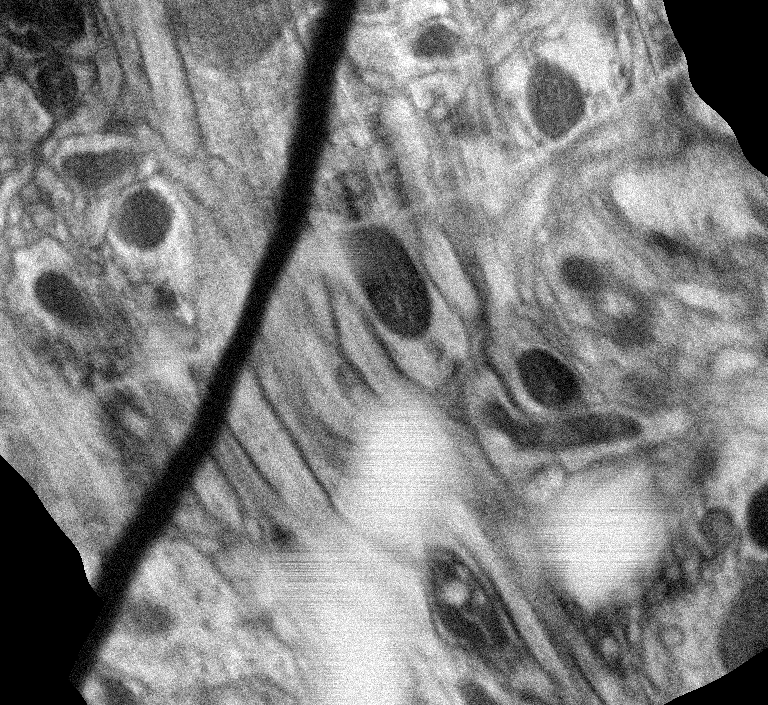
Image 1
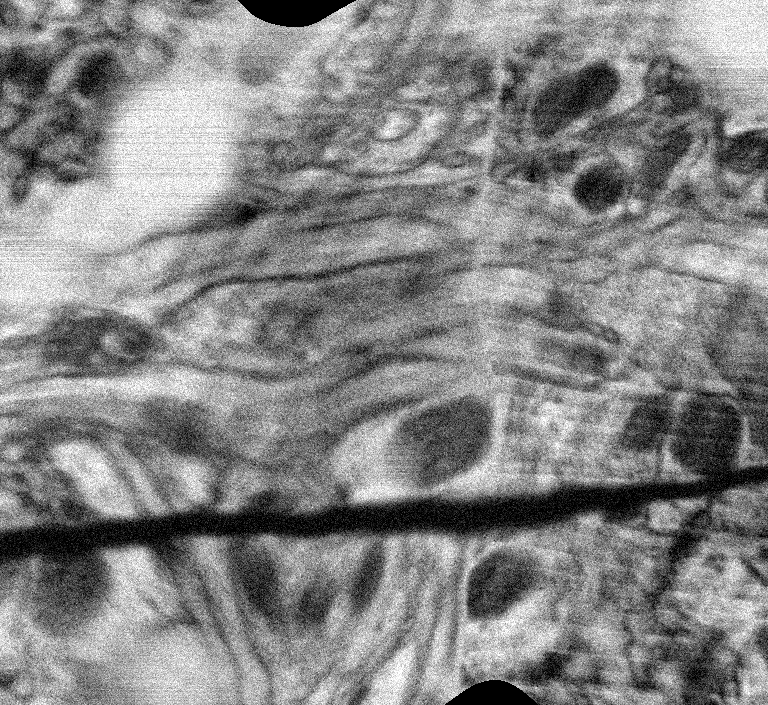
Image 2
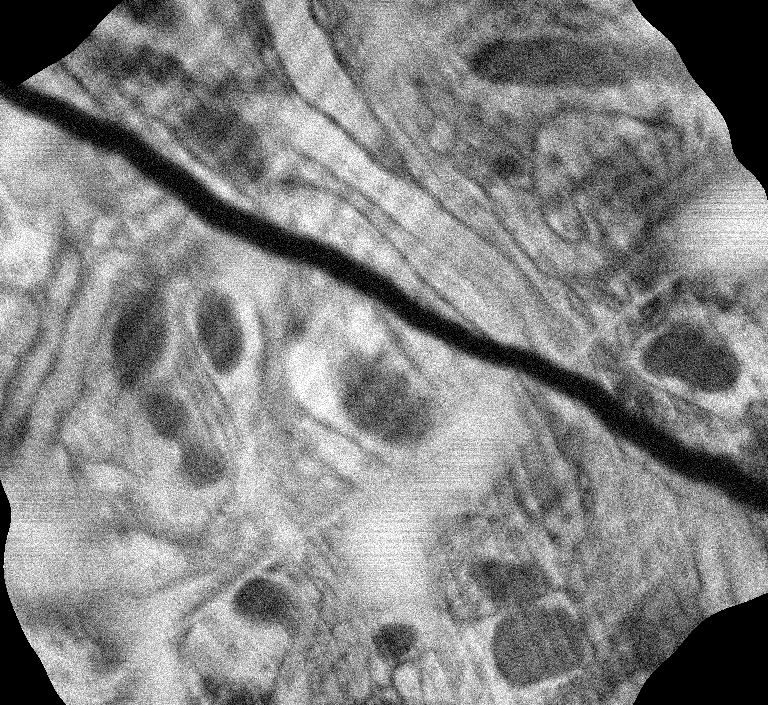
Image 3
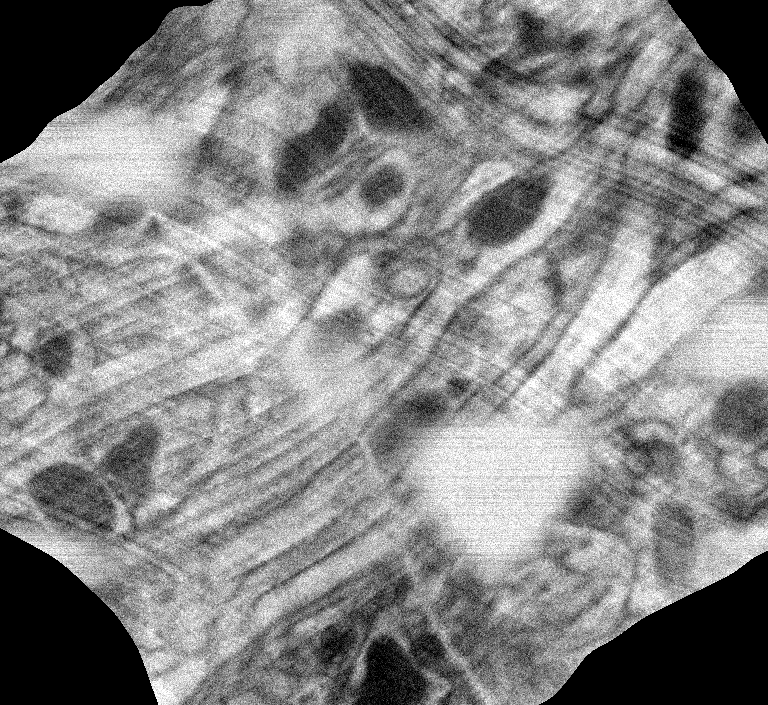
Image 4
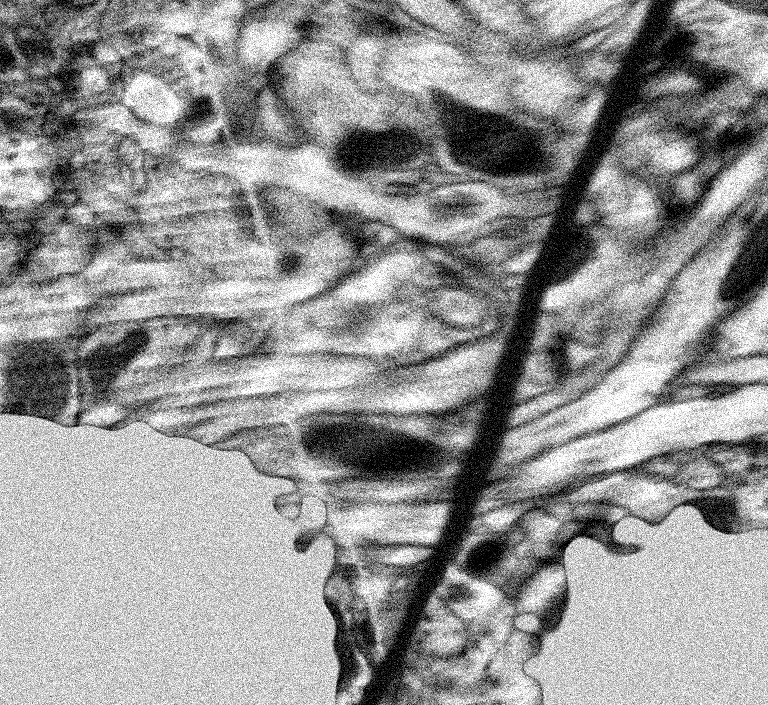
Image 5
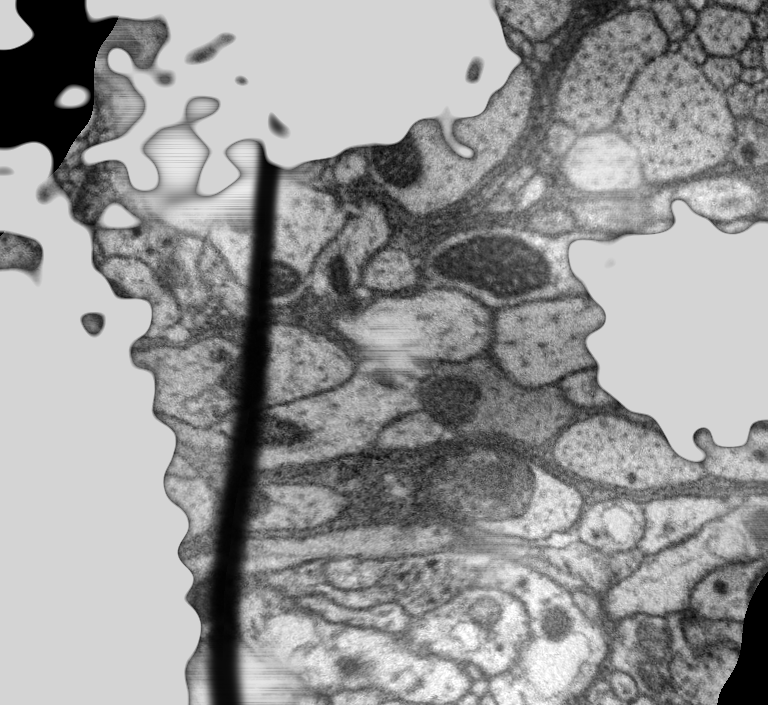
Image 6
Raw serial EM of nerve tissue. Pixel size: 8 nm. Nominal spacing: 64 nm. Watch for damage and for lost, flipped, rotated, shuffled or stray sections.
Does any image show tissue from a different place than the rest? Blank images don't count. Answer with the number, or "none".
6

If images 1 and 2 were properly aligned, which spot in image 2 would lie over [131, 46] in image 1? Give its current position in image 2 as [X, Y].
[734, 239]

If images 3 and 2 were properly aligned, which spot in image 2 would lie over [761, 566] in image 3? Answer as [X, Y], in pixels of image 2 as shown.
[751, 228]

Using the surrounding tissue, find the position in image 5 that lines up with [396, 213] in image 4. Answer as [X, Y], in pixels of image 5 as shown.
[463, 234]

